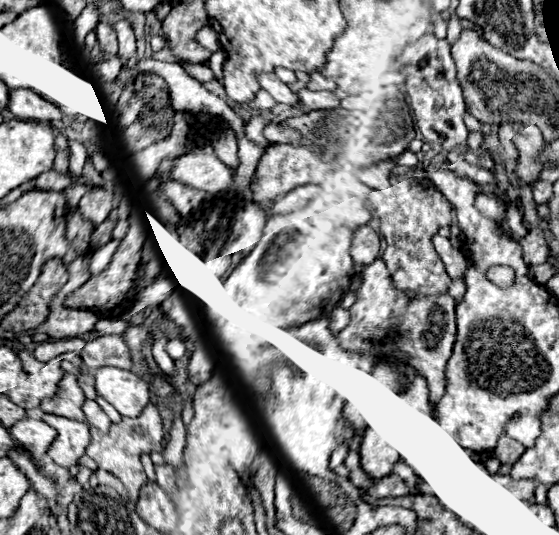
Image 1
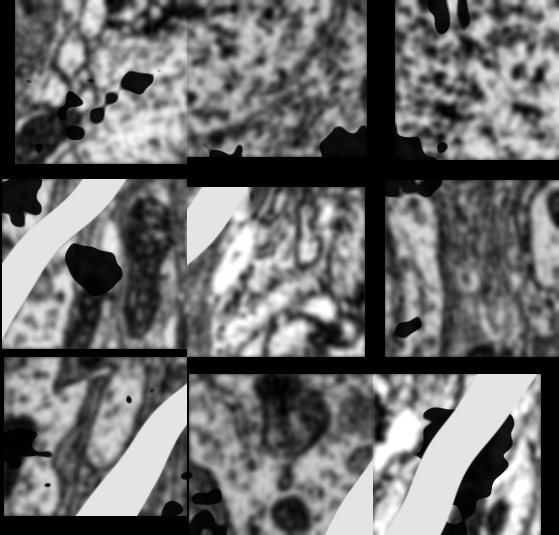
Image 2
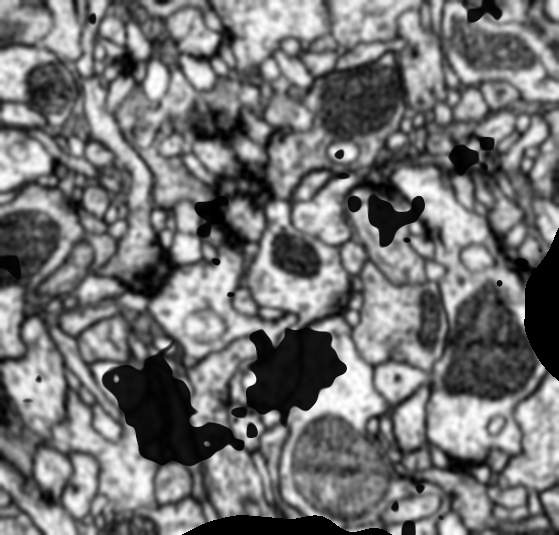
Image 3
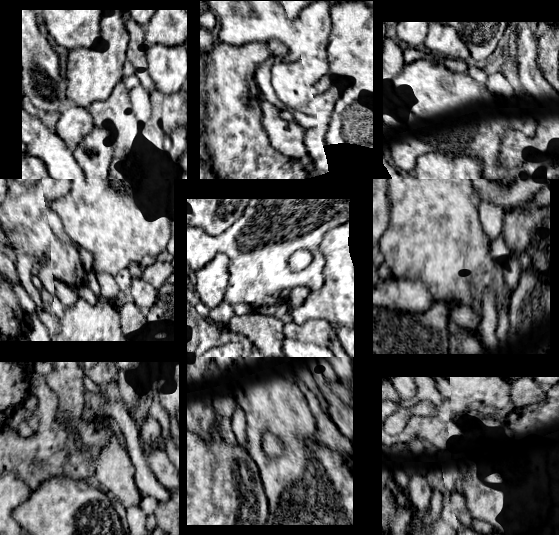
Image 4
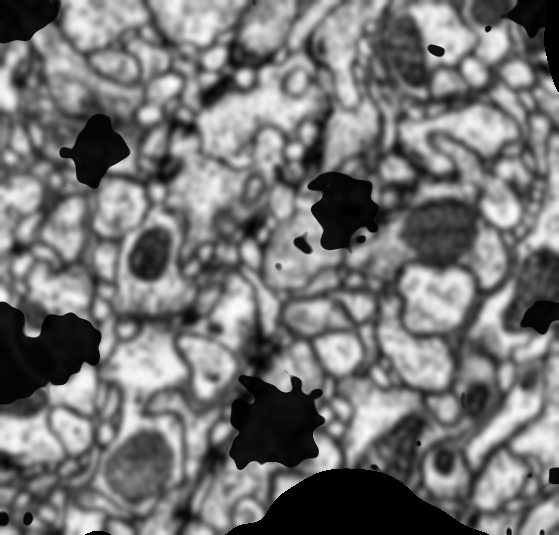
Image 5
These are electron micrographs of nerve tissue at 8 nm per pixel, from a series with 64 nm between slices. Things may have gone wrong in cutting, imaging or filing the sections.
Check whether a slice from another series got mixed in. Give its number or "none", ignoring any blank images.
2

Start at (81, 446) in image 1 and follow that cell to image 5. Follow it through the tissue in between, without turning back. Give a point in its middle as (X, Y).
(445, 476)

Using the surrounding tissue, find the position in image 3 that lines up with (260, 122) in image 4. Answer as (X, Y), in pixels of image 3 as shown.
(227, 419)

